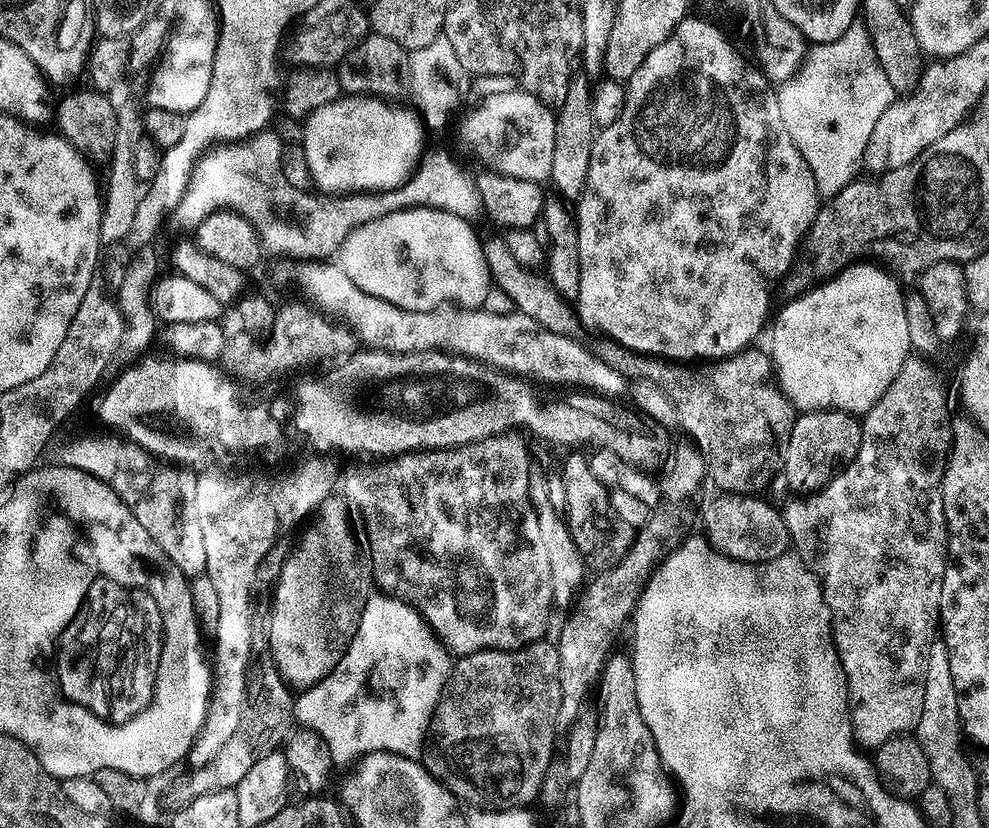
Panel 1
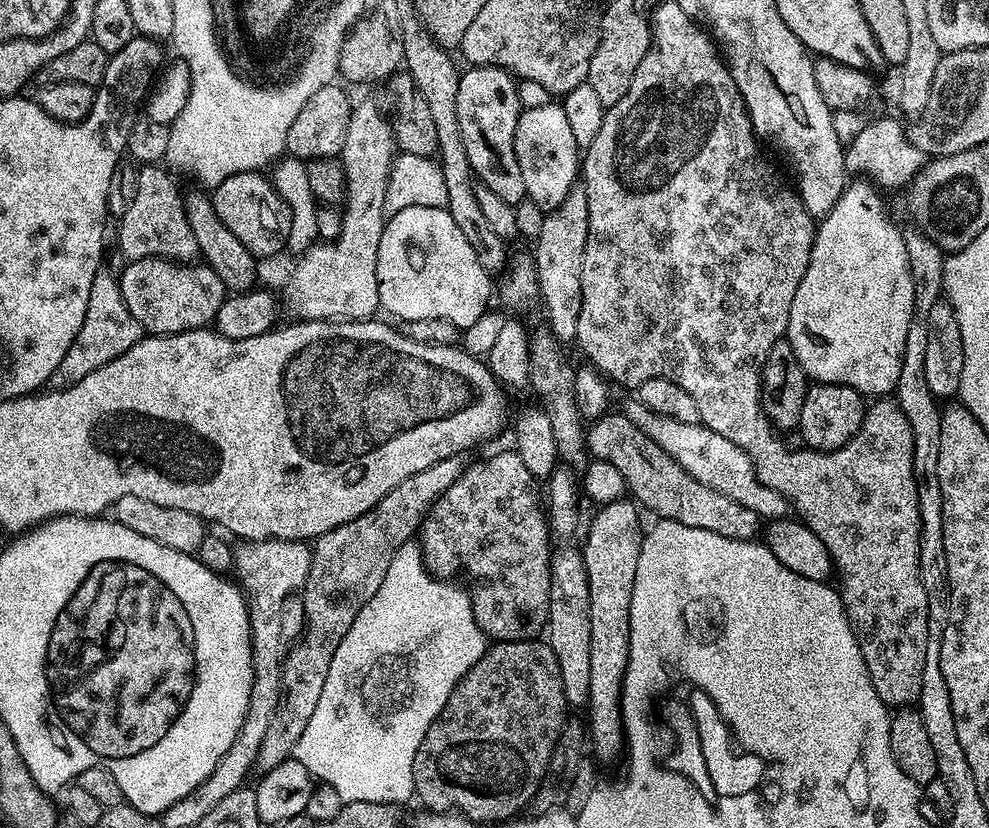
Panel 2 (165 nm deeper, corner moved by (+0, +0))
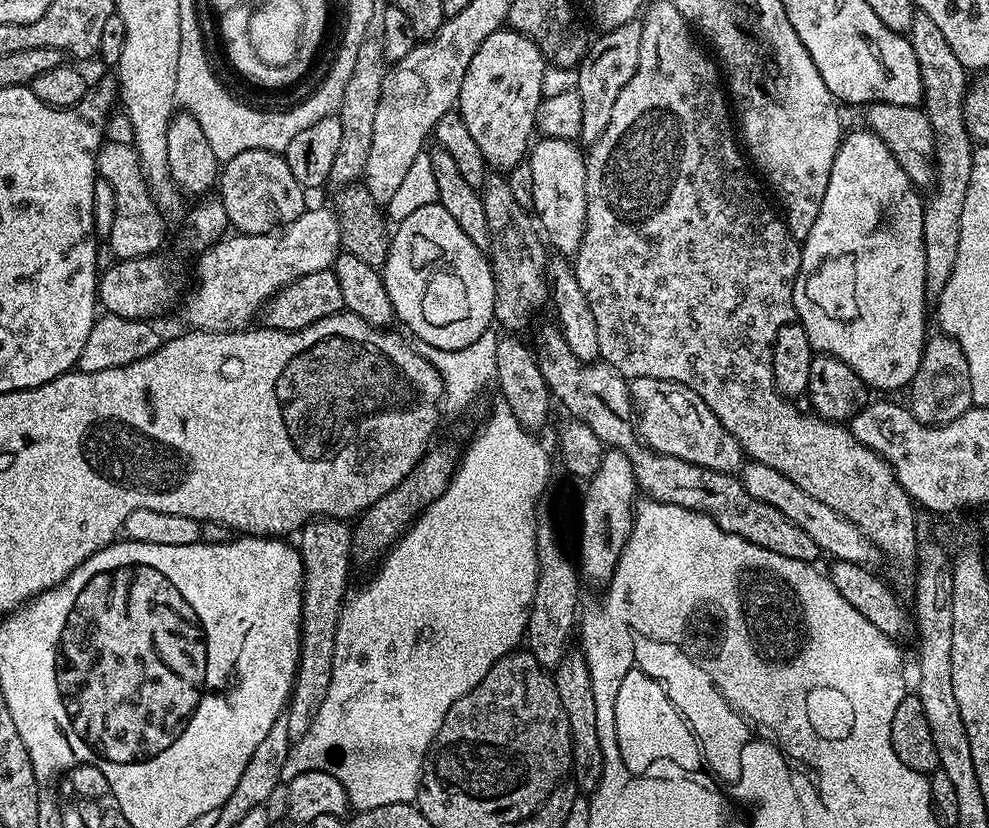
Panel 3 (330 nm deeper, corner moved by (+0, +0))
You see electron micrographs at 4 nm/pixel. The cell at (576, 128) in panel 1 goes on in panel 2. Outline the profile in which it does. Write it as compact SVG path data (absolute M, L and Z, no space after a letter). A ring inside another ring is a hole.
M573 186L570 194L560 204L547 213L542 222L542 232L534 239L534 259L536 261L536 283L540 285L540 296L544 300L544 312L548 315L547 327L552 329L561 345L571 345L576 339L578 314L582 314L582 258L586 250L588 233L588 203L583 186Z

